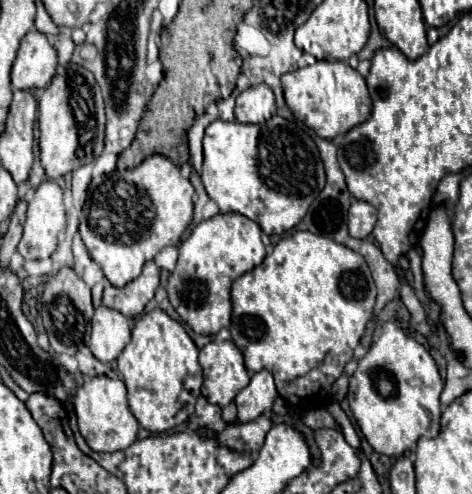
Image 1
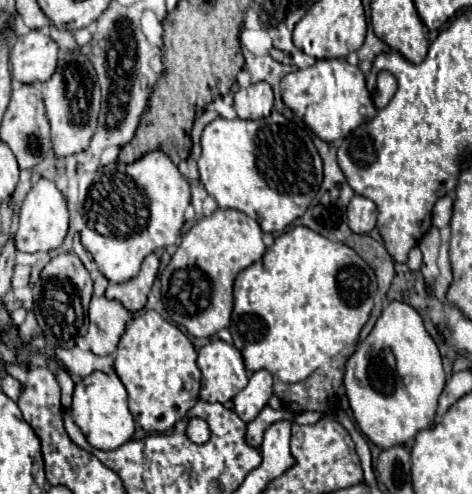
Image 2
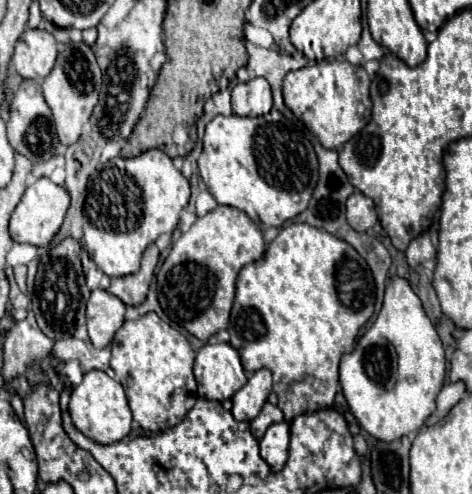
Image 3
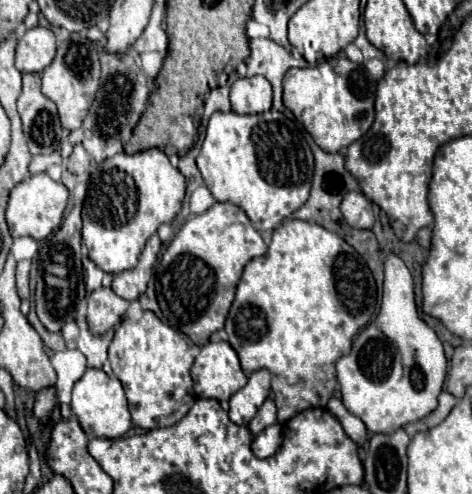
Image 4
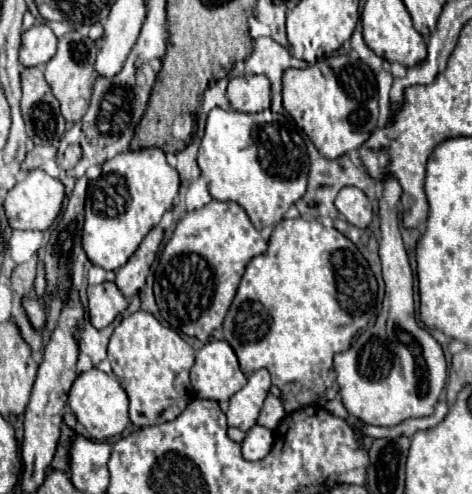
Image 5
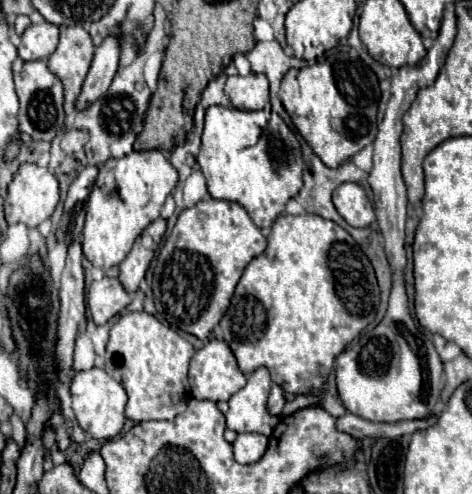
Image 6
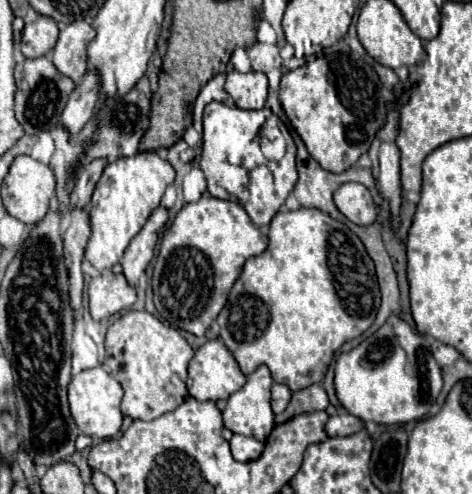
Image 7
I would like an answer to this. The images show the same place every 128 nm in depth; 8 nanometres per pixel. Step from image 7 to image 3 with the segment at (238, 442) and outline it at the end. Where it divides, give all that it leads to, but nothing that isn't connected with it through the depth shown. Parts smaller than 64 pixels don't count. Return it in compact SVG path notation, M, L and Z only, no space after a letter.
M288 422L272 424L260 440L260 456L278 472L286 458L288 458L288 440L290 440L290 426Z

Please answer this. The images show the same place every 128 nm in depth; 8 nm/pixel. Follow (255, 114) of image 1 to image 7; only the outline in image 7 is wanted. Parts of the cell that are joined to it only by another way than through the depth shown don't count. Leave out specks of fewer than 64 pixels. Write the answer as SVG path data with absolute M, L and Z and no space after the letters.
M230 72L224 90L234 104L244 110L260 110L268 96L268 78L262 72Z

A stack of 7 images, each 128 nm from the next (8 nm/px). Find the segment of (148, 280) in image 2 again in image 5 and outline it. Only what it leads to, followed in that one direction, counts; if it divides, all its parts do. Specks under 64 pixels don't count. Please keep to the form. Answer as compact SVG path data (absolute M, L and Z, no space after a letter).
M154 226L146 234L146 238L138 246L138 250L132 254L132 258L116 270L116 280L114 282L120 288L120 292L124 292L126 298L132 298L144 286L148 270L150 270L150 266L156 258L156 250L162 242L162 236L164 236L164 230L160 226Z

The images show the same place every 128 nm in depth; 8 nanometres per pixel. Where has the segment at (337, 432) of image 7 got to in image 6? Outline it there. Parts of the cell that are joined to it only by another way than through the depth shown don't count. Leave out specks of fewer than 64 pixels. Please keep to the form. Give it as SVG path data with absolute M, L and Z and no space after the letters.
M346 412L344 416L336 418L336 428L340 432L346 432L350 434L352 438L398 438L398 436L404 436L404 434L412 434L416 430L422 430L422 428L428 428L430 424L434 424L434 416L428 418L428 420L404 420L404 422L396 422L396 424L376 424L376 422L370 422L370 420L364 420L356 414L350 414Z

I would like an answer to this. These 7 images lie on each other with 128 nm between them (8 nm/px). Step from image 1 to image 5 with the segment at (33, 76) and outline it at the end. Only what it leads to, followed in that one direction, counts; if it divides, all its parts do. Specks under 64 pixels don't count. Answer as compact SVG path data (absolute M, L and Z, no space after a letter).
M34 24L30 30L22 32L20 62L24 66L44 66L56 54L56 42L52 28L46 24Z

